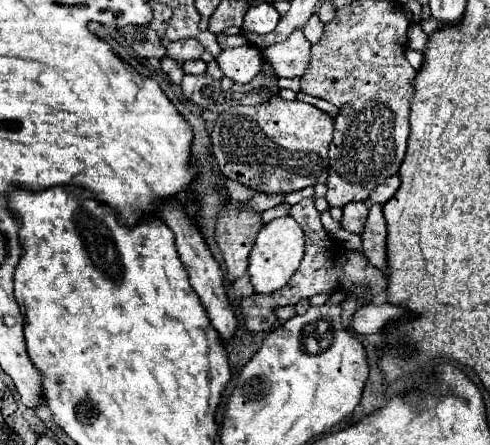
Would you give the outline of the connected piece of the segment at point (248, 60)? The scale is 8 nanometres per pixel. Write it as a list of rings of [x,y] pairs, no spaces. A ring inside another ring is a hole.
[[[243,46],[223,50],[217,58],[217,64],[235,84],[249,84],[257,74],[261,74],[263,58],[255,46]]]

